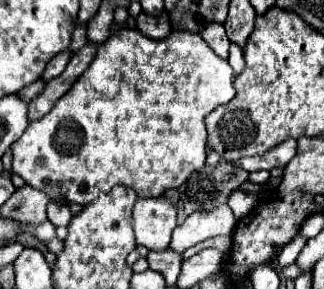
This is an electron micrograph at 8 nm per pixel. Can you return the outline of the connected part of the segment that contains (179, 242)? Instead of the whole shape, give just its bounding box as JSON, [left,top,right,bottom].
[171,205,237,251]

